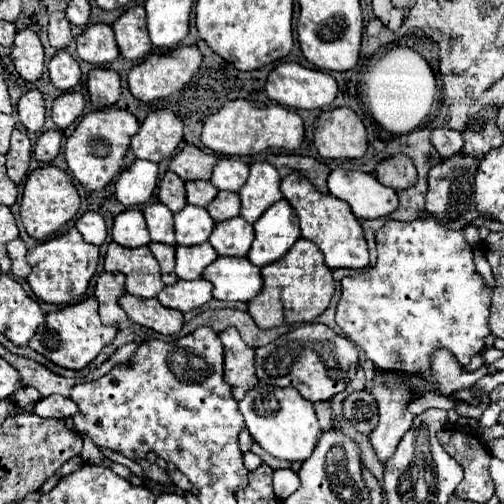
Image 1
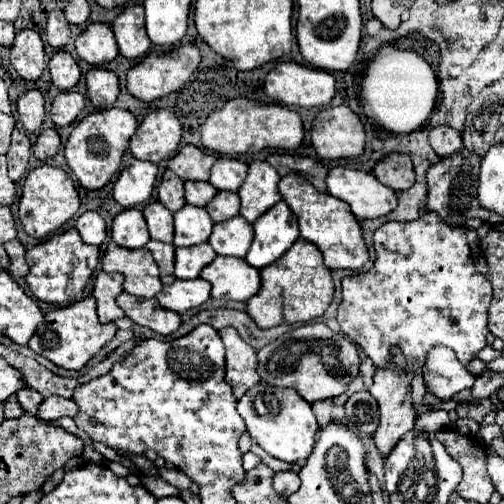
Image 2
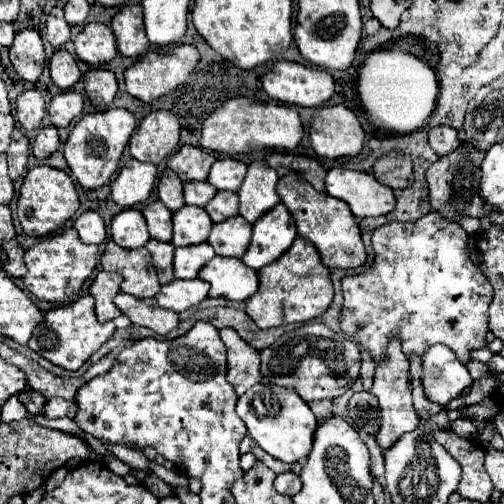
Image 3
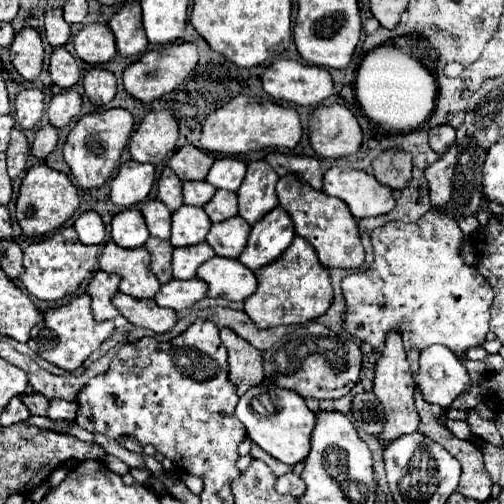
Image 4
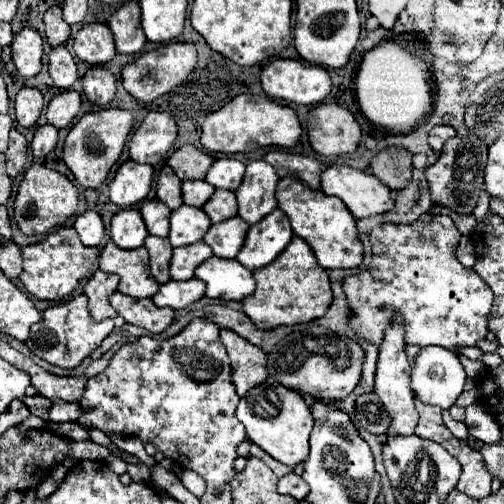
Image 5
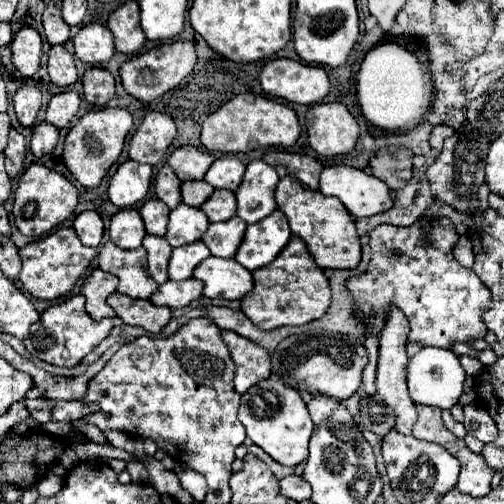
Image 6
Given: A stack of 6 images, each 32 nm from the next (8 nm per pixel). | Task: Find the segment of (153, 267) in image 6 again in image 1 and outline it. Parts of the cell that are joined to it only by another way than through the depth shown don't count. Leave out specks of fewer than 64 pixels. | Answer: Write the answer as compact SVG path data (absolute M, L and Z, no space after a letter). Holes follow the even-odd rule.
M150 242L148 248L152 250L152 254L156 256L158 264L160 264L160 272L162 272L162 282L164 284L174 284L178 278L174 274L174 246L170 244L158 244L158 242Z

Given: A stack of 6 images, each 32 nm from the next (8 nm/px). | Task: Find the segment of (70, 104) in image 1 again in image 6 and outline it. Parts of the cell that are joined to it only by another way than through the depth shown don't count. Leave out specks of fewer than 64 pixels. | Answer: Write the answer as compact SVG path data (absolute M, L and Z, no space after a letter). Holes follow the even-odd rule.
M64 90L50 98L46 108L46 122L54 124L56 128L70 128L74 116L80 108L80 96L76 90Z

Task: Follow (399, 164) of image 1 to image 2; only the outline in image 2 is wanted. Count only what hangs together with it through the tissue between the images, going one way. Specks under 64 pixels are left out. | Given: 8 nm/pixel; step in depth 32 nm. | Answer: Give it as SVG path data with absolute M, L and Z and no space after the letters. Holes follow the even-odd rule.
M390 154L382 158L372 172L378 178L378 182L386 184L392 190L406 190L414 184L412 160L406 154Z

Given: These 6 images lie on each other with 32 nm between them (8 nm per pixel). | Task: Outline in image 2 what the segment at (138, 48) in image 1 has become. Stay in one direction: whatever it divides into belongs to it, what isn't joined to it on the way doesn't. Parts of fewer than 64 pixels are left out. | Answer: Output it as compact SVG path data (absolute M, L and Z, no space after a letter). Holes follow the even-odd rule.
M140 4L126 6L116 20L112 30L118 42L118 50L126 58L142 58L150 50L150 40L144 28L144 8Z

